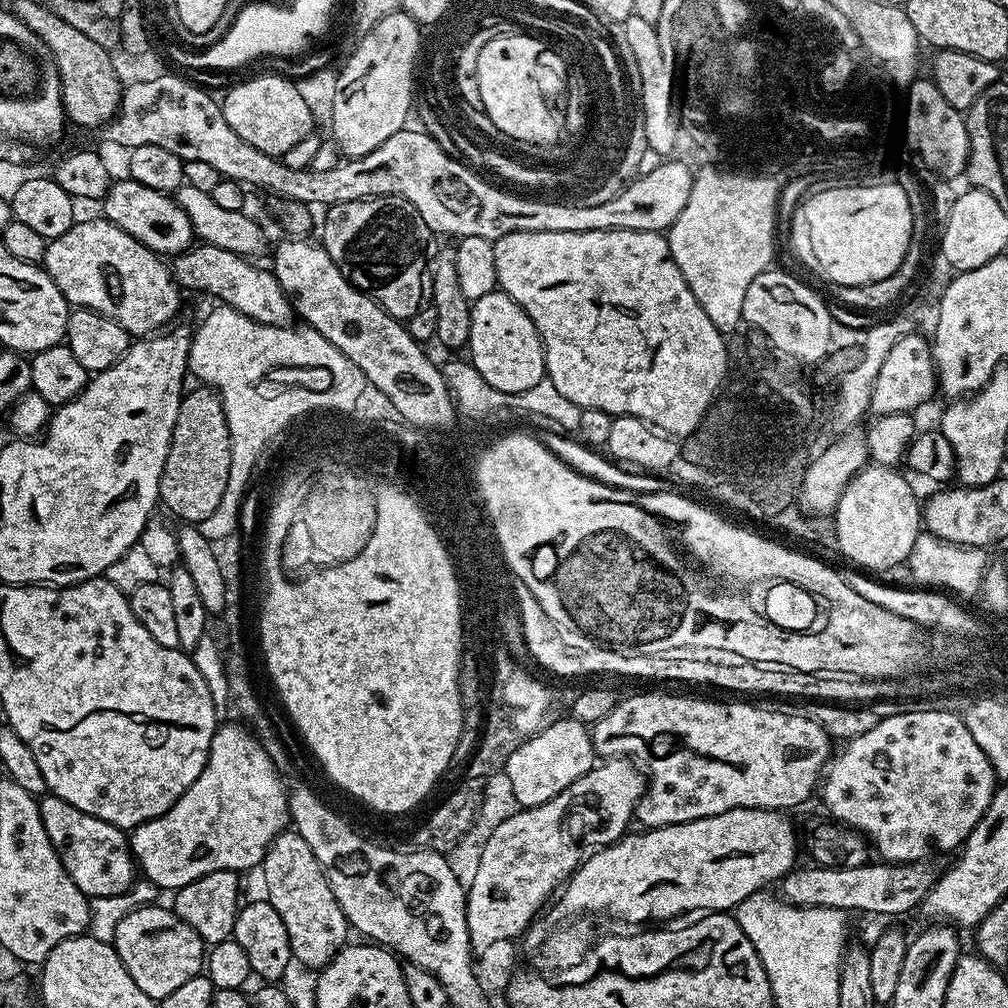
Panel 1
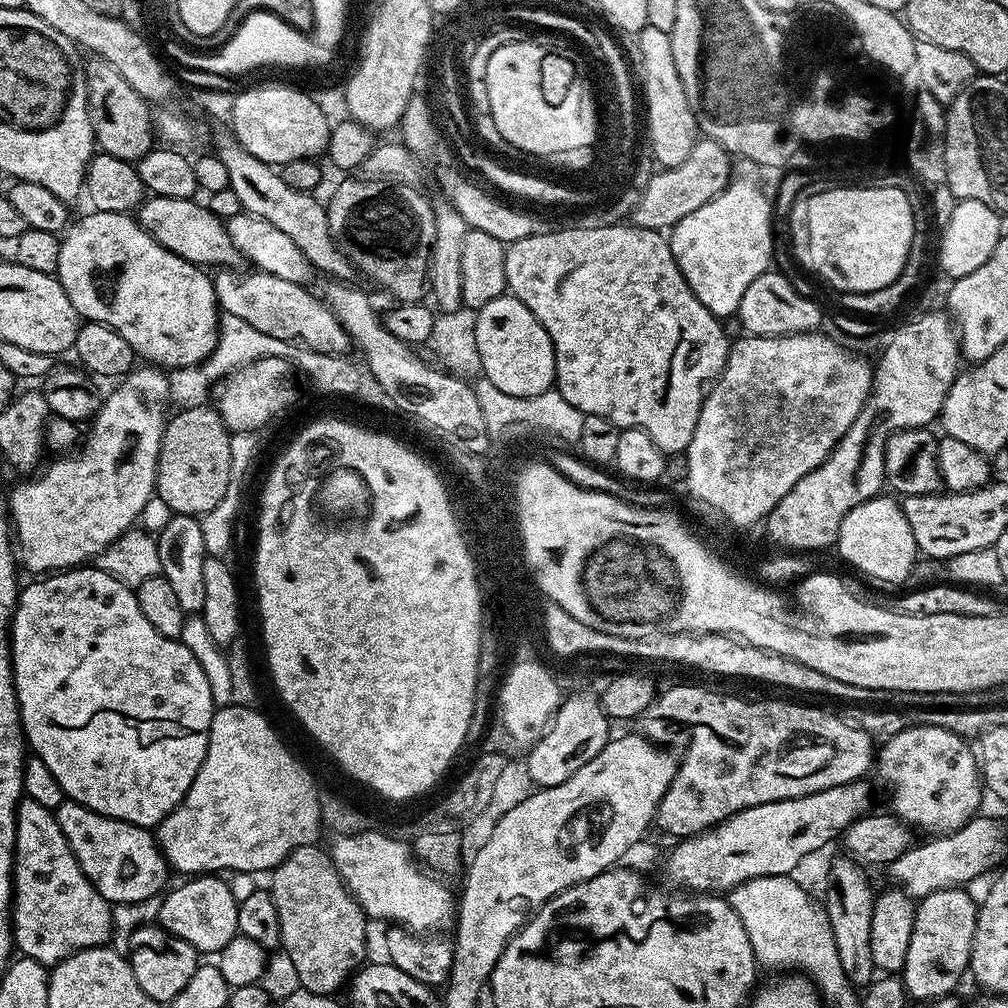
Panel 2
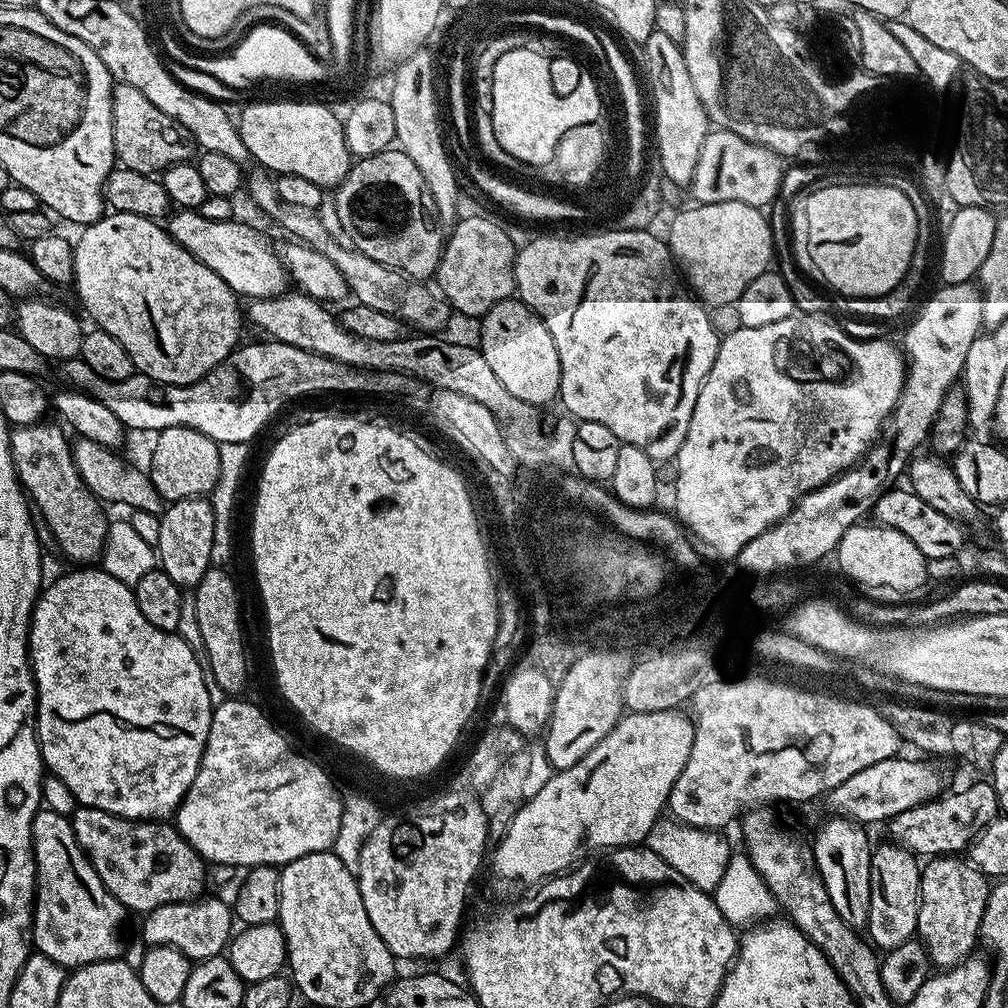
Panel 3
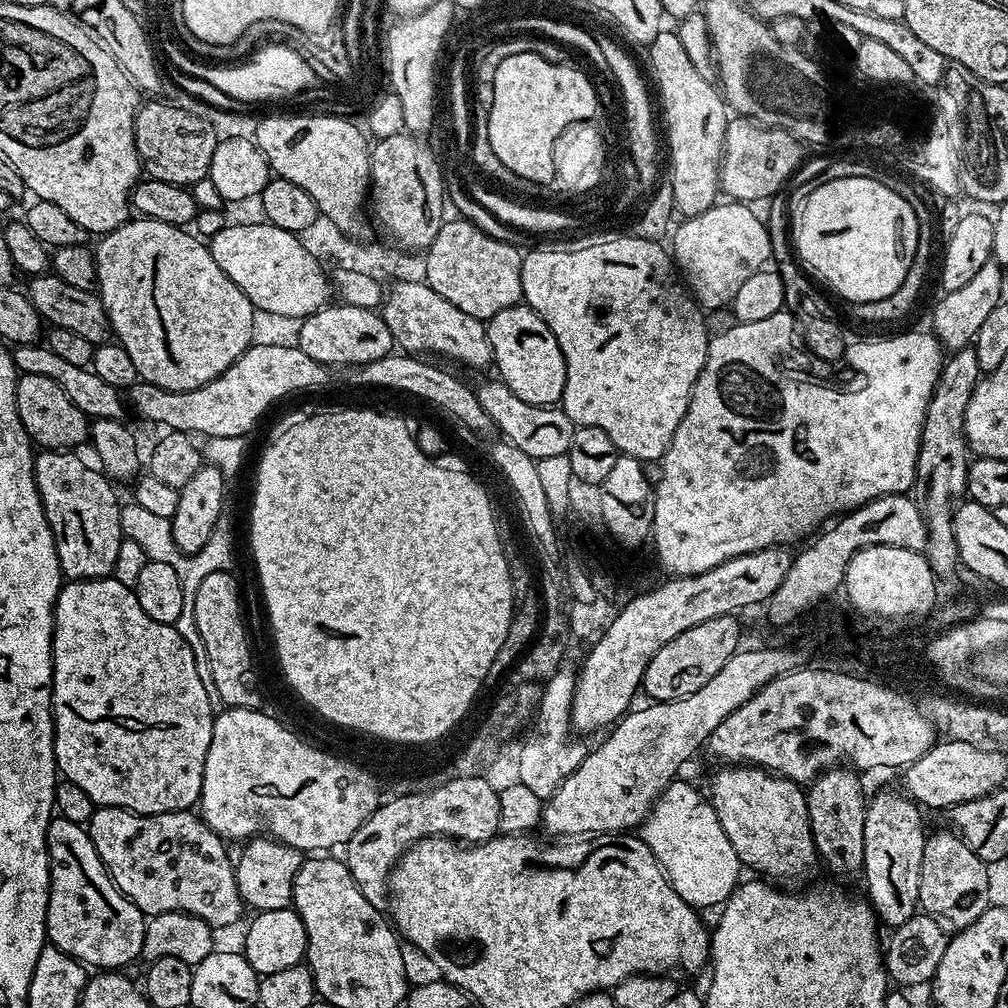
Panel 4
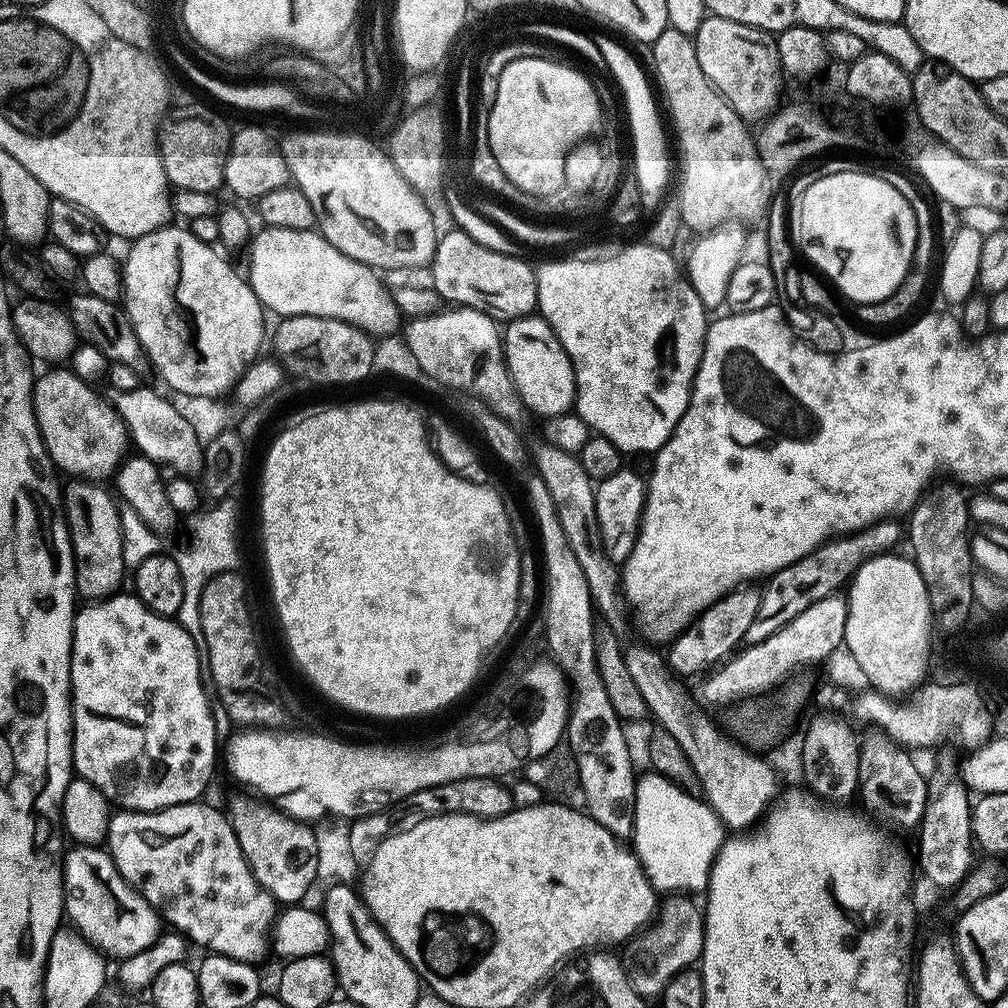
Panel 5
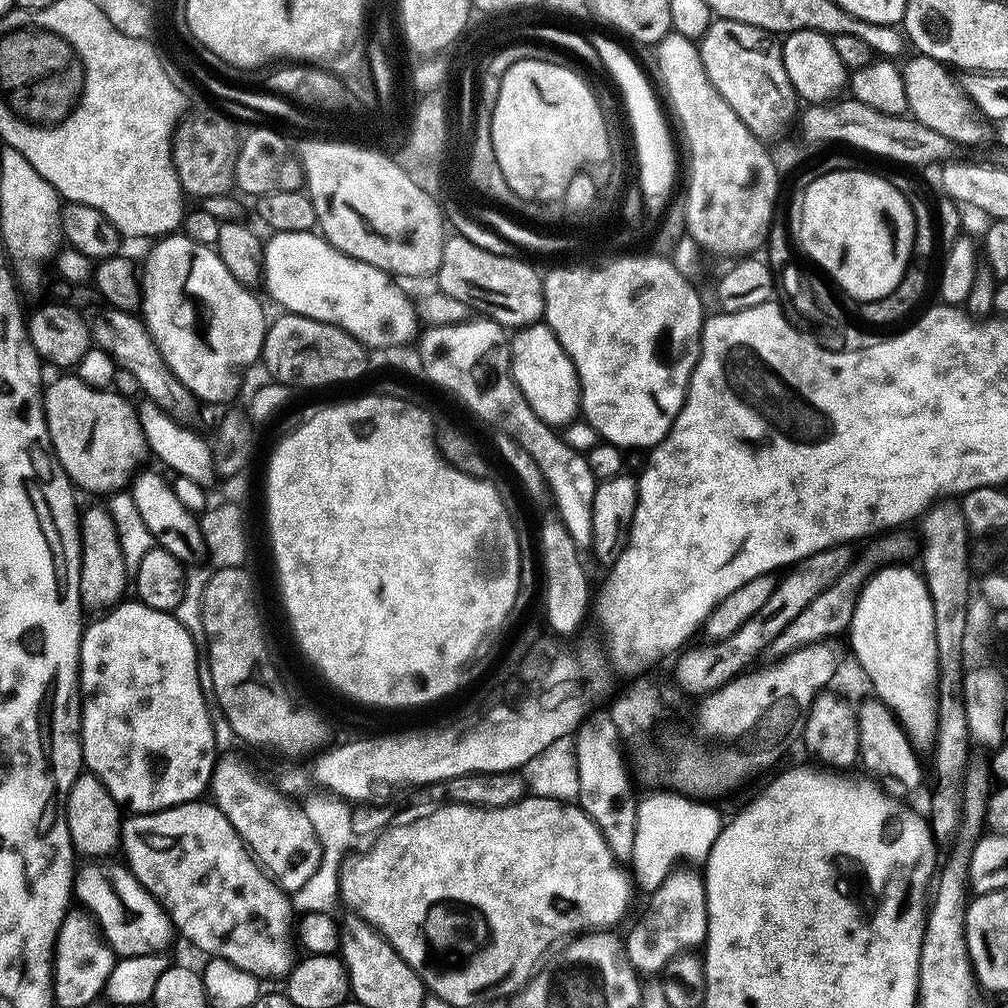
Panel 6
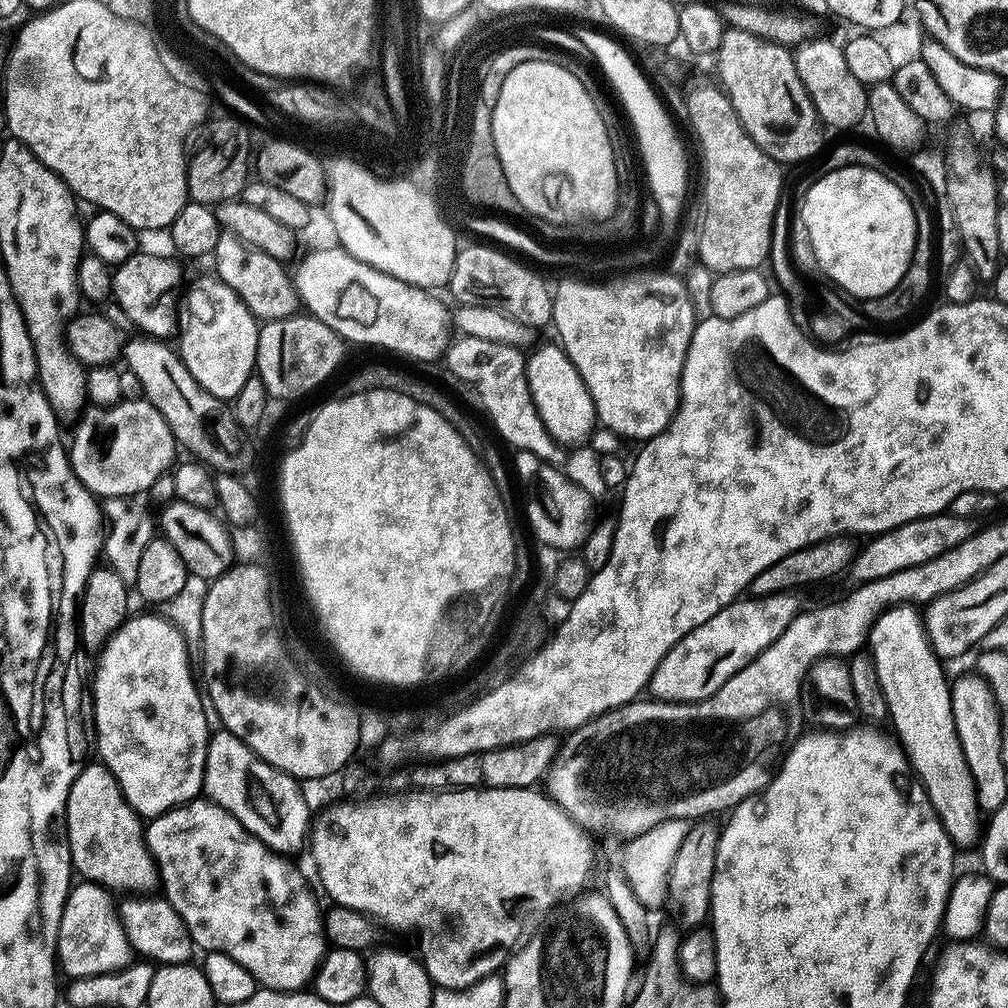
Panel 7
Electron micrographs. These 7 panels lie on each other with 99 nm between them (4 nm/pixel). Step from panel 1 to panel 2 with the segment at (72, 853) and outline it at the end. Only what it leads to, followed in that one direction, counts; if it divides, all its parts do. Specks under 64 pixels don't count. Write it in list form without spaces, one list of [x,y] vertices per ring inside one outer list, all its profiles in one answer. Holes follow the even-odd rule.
[[[65,799],[54,811],[82,874],[86,874],[88,881],[109,904],[140,904],[165,891],[170,865],[149,829],[103,816],[70,799]]]

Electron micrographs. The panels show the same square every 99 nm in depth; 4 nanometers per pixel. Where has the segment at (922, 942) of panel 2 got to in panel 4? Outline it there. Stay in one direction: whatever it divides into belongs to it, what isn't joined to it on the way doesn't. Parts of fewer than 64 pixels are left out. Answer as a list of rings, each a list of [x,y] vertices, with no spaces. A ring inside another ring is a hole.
[[[936,832],[933,836],[931,833],[925,839],[918,894],[919,907],[925,913],[939,917],[959,930],[973,924],[990,905],[987,900],[987,864],[978,858],[963,836],[952,832]]]

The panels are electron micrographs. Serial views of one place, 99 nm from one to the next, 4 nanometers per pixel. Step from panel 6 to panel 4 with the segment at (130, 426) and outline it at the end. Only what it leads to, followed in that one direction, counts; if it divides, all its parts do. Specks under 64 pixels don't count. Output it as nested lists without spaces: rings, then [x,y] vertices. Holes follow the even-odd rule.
[[[23,374],[16,382],[16,409],[33,445],[44,450],[72,450],[89,439],[90,420],[64,393],[62,386],[42,374]]]

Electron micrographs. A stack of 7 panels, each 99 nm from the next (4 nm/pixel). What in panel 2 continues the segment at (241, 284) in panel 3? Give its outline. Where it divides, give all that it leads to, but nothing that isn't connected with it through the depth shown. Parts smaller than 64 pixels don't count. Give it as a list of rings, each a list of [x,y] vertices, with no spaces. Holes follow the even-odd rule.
[[[149,195],[138,209],[138,219],[140,225],[154,237],[166,250],[178,254],[178,258],[186,258],[186,262],[197,266],[209,266],[208,264],[220,264],[216,266],[236,266],[241,263],[242,257],[238,249],[235,248],[230,236],[225,228],[225,221],[211,212],[203,203],[196,204],[195,199],[170,198]]]

